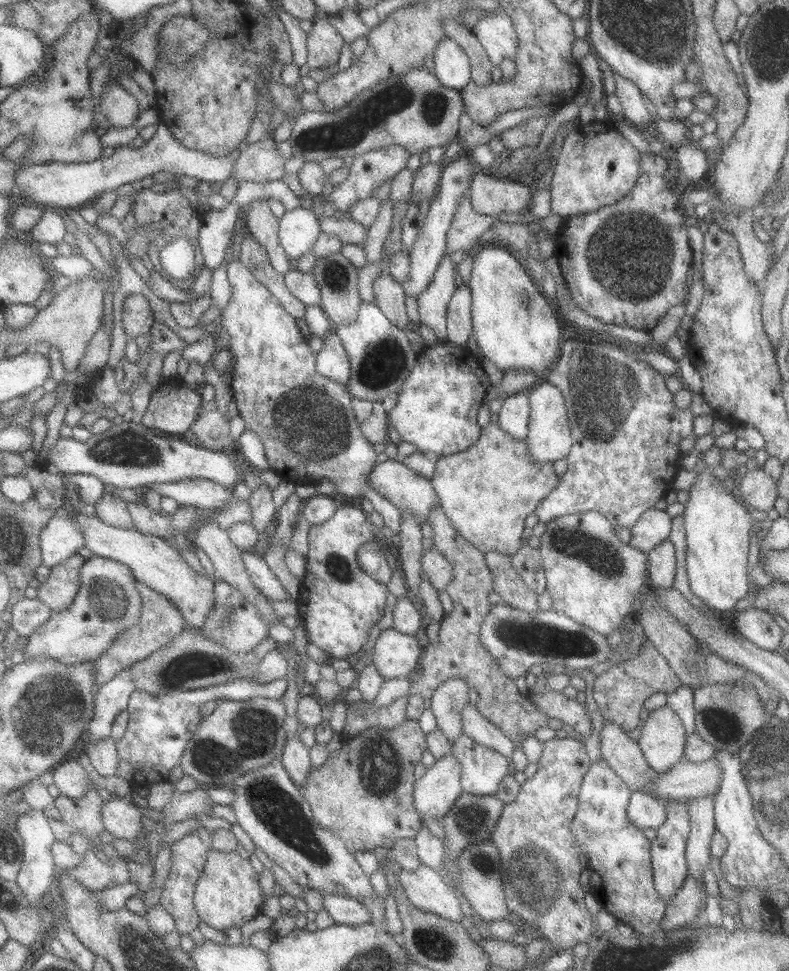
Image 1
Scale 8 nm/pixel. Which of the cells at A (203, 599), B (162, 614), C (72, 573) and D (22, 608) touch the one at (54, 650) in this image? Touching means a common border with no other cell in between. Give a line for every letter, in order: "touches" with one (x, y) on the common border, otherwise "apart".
A: touches (119, 562)
B: touches (127, 628)
C: touches (78, 591)
D: touches (41, 624)

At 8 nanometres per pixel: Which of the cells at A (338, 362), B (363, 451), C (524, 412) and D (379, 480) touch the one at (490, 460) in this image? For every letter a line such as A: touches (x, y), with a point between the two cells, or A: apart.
A: apart
B: apart
C: touches (509, 433)
D: touches (435, 491)

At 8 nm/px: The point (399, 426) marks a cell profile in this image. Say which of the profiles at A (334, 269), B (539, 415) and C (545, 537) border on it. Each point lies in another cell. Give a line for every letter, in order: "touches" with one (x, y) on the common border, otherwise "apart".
A: apart
B: apart
C: apart

